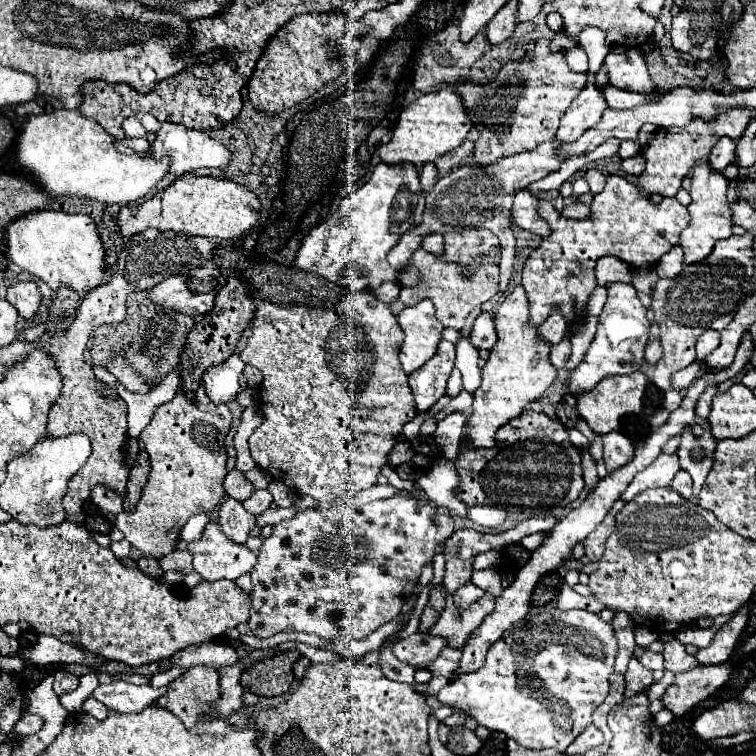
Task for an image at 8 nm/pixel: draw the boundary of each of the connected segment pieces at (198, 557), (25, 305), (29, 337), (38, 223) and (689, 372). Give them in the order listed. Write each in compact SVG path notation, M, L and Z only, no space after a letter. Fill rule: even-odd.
M210 521L206 525L198 541L188 543L188 551L194 557L194 571L198 571L204 581L234 581L240 575L248 573L256 563L256 555L244 545L228 539L216 521Z
M22 281L22 283L8 287L6 299L18 309L18 313L24 319L32 319L40 307L42 295L40 295L38 285L34 281Z
M40 323L40 325L30 325L30 327L24 329L22 339L26 339L26 341L38 341L44 331L46 331L46 325L44 325L44 323Z
M54 209L32 211L32 215L28 213L14 219L6 227L4 237L8 259L36 279L48 283L48 287L54 291L60 287L60 283L66 283L84 295L82 291L92 291L92 287L106 281L108 271L104 269L104 247L96 225L88 215L74 215Z
M696 361L696 363L688 365L686 369L682 369L682 371L674 373L674 377L672 377L672 387L674 387L674 389L684 389L684 387L690 387L690 383L696 379L698 371L700 371L700 361Z

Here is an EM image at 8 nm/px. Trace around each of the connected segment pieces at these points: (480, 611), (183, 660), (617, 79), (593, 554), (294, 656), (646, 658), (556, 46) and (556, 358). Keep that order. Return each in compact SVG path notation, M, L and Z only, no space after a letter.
M484 593L484 597L472 603L468 611L458 611L454 605L448 605L438 617L436 625L430 629L432 635L444 637L450 647L462 647L470 633L484 621L484 617L492 613L494 599L496 597L492 593Z
M208 641L178 651L176 655L172 655L170 663L172 667L182 667L182 669L188 669L190 665L206 665L206 667L220 669L226 665L238 665L240 659L230 645Z
M630 51L626 55L606 55L604 67L608 71L610 85L624 89L624 91L638 91L648 93L654 91L654 83L650 79L650 73L646 71L644 57L640 51Z
M606 515L606 517L604 517L604 523L600 523L600 527L586 537L584 549L586 549L586 557L588 557L592 563L600 561L602 551L604 551L604 545L606 545L606 539L610 537L612 531L614 531L614 517L612 517L612 515Z
M286 649L280 655L256 661L252 667L242 671L242 687L254 695L282 695L294 681L292 665L302 657L298 649Z
M650 649L644 651L644 655L639 657L639 661L650 671L656 671L656 669L662 671L664 669L664 657L662 657L662 653L652 653Z
M560 31L556 33L556 36L552 40L550 44L550 51L554 53L554 52L572 47L576 44L578 44L577 37L570 37L566 35L564 31Z
M564 339L562 343L554 345L554 349L552 349L552 363L554 363L558 369L562 369L562 367L566 365L568 357L570 357L570 341Z

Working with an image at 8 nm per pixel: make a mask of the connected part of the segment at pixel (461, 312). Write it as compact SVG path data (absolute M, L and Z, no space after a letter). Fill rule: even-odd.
M466 229L462 233L446 233L442 255L430 255L422 247L412 253L410 269L416 269L422 279L418 279L414 287L402 287L400 299L404 305L430 299L436 307L436 317L444 327L462 329L466 317L498 291L498 265L494 265L498 259L499 241L490 230ZM464 269L468 269L470 275L466 275Z

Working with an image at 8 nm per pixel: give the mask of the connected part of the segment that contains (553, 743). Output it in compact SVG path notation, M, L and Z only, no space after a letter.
M576 609L534 615L522 627L522 635L524 637L520 637L520 643L516 637L498 639L490 647L482 669L478 669L476 673L458 675L436 697L442 705L464 711L480 725L488 727L490 731L502 731L524 747L550 747L556 751L566 751L566 747L578 737L578 733L592 723L592 713L598 705L604 703L608 695L608 677L614 671L616 657L614 629L596 613Z

